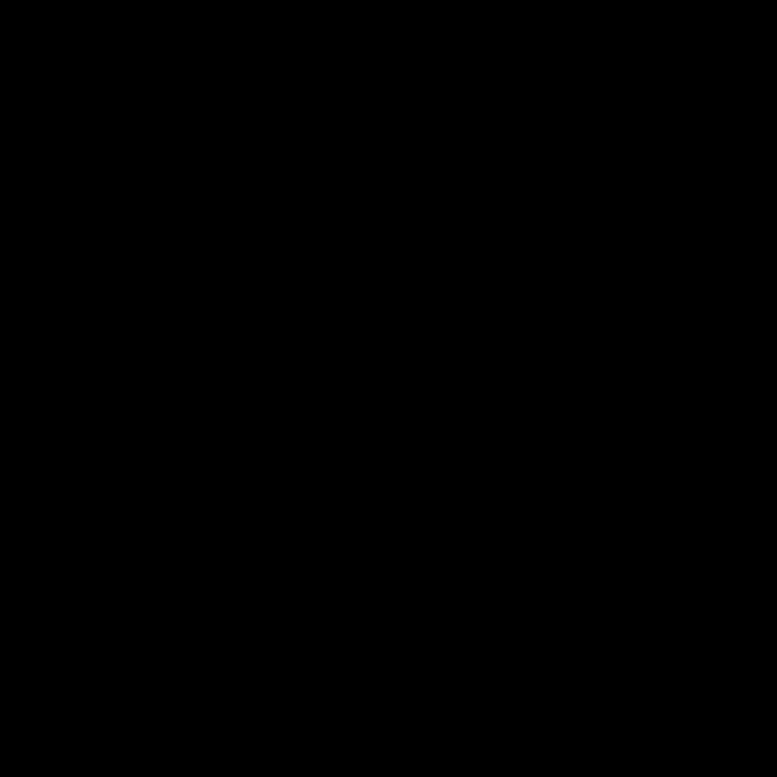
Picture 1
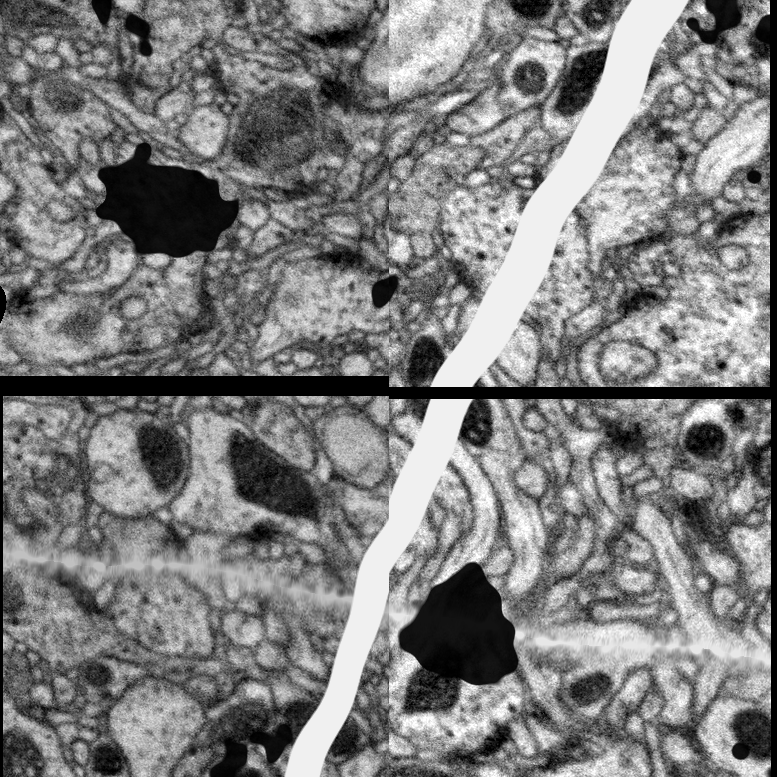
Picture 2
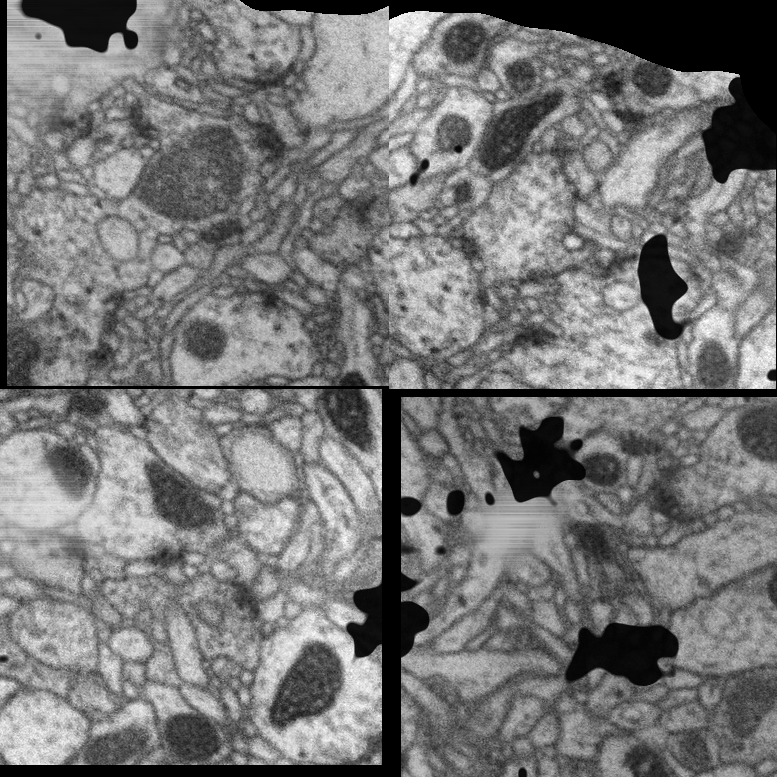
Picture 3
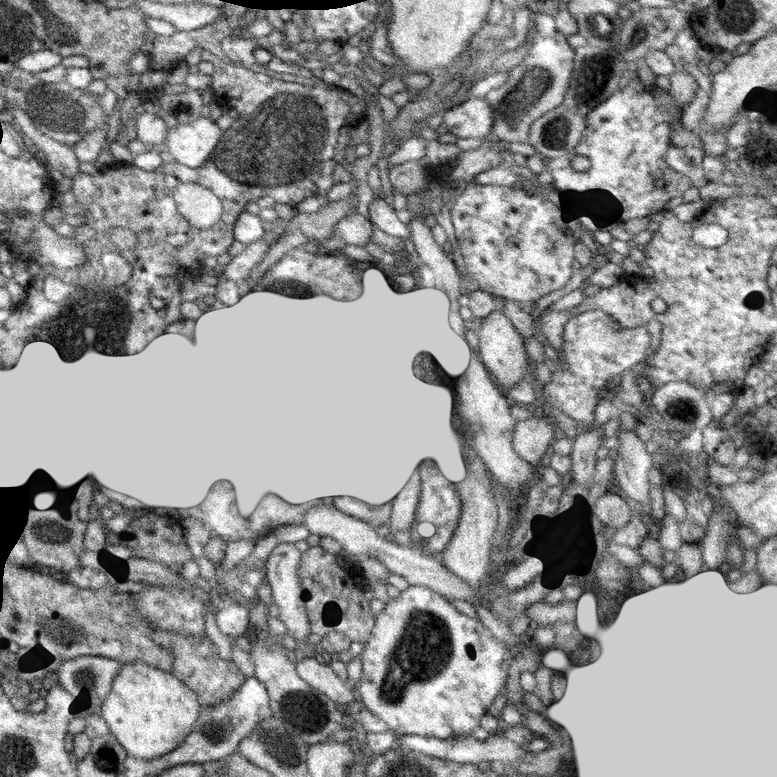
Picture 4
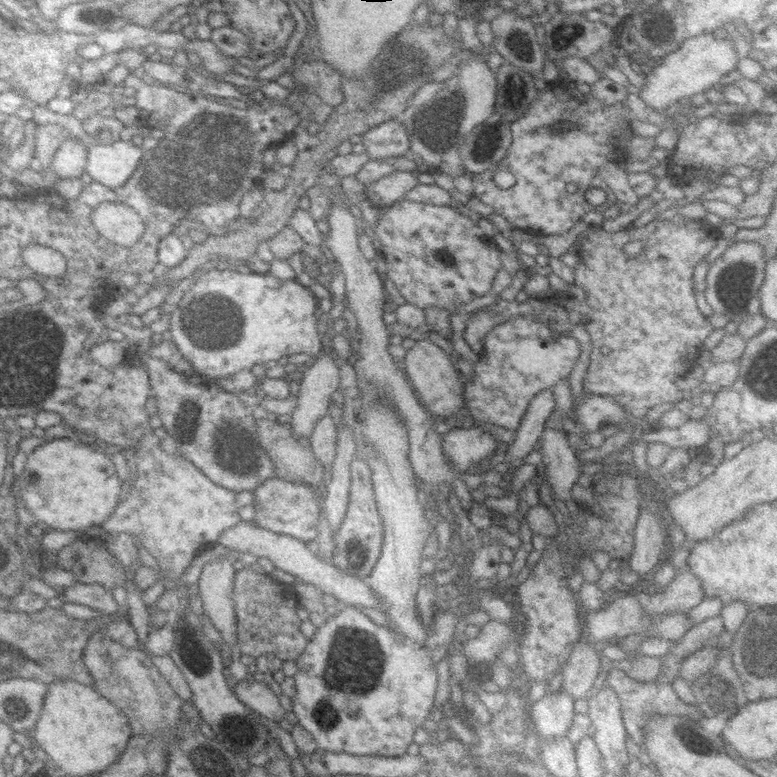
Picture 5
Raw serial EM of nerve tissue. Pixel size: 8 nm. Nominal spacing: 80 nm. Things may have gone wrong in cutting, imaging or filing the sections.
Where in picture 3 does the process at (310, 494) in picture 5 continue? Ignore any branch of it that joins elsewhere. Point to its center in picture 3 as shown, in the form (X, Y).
(265, 527)

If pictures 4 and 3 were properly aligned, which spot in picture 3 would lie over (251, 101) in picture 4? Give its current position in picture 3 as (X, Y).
(172, 133)

